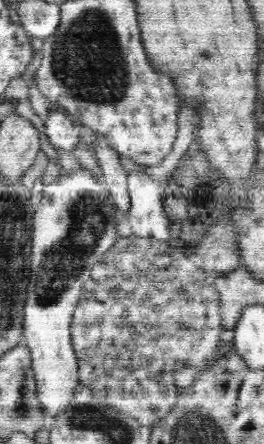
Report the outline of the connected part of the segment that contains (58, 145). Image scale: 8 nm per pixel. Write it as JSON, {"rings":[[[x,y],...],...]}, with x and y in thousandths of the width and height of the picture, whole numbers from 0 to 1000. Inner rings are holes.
{"rings":[[[189,245],[167,275],[178,311],[205,333],[273,342],[303,311],[284,270],[231,245]]]}

